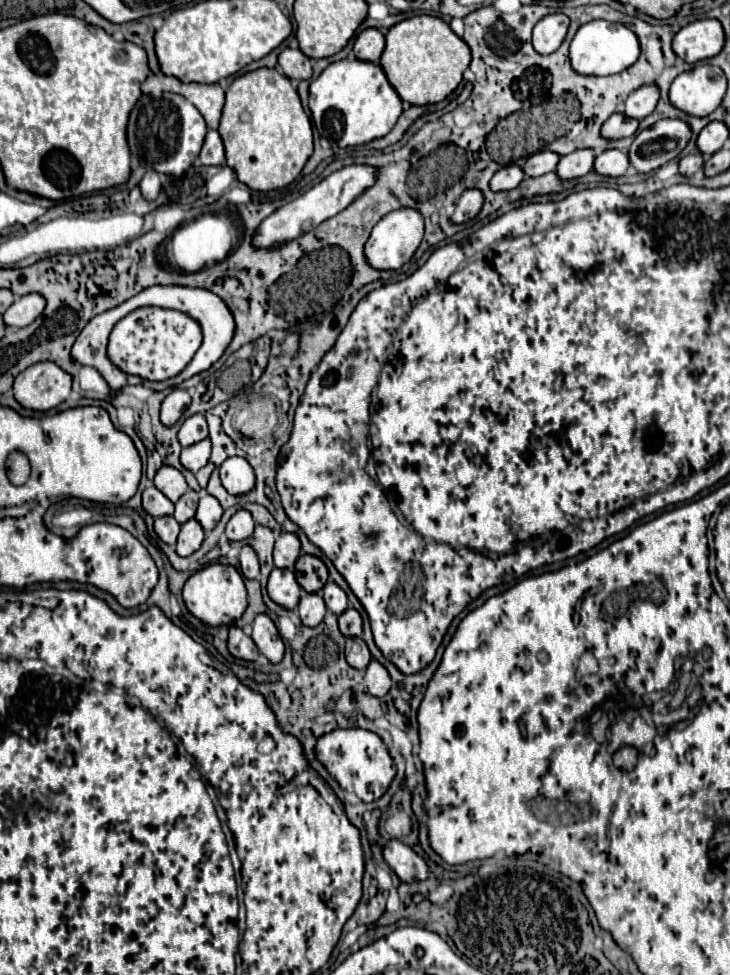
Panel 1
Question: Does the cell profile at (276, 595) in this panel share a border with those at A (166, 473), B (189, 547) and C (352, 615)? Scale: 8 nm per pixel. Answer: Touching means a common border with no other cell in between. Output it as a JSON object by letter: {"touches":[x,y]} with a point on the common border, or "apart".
{"A":"apart","B":"apart","C":"apart"}

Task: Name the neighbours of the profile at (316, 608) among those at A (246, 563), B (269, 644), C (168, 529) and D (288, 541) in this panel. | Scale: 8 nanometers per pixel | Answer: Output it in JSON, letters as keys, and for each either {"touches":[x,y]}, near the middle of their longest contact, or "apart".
{"A":"apart","B":"apart","C":"apart","D":"apart"}

